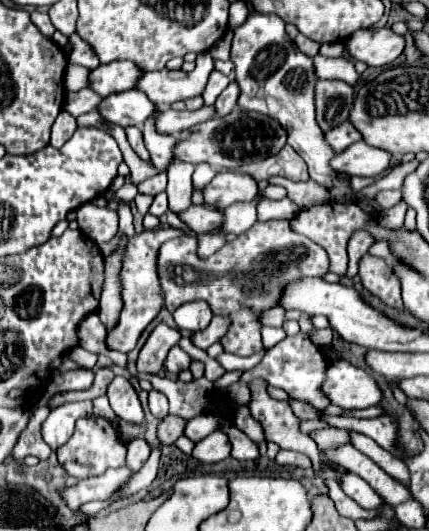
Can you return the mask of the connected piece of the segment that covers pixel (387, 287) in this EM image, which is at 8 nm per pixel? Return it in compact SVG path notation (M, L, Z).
M365 254L359 260L358 275L361 277L363 286L369 292L373 292L375 296L379 296L385 304L389 304L393 308L403 308L401 282L399 282L399 278L393 274L391 266L387 266L387 262L383 258Z

